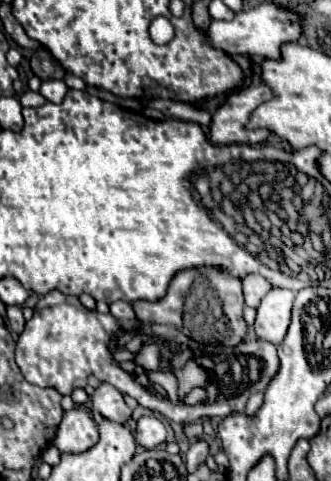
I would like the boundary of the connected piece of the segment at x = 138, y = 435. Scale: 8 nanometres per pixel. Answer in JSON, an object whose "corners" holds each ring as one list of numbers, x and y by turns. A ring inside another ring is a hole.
{"corners":[[143,416,137,422,137,430,135,430,135,440,137,444,141,444,143,448,159,448,161,444,165,444,167,438,167,430,163,426,163,422,155,416]]}

